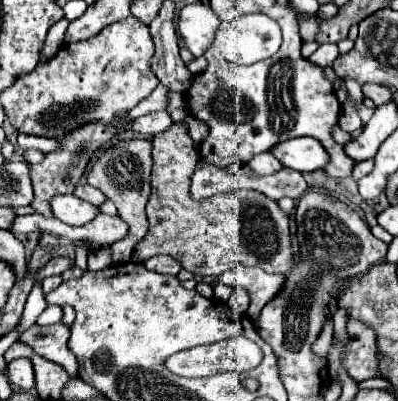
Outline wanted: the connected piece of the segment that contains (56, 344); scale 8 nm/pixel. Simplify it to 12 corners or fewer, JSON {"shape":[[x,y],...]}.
{"shape":[[33,324],[19,336],[35,354],[77,376],[69,328]]}

